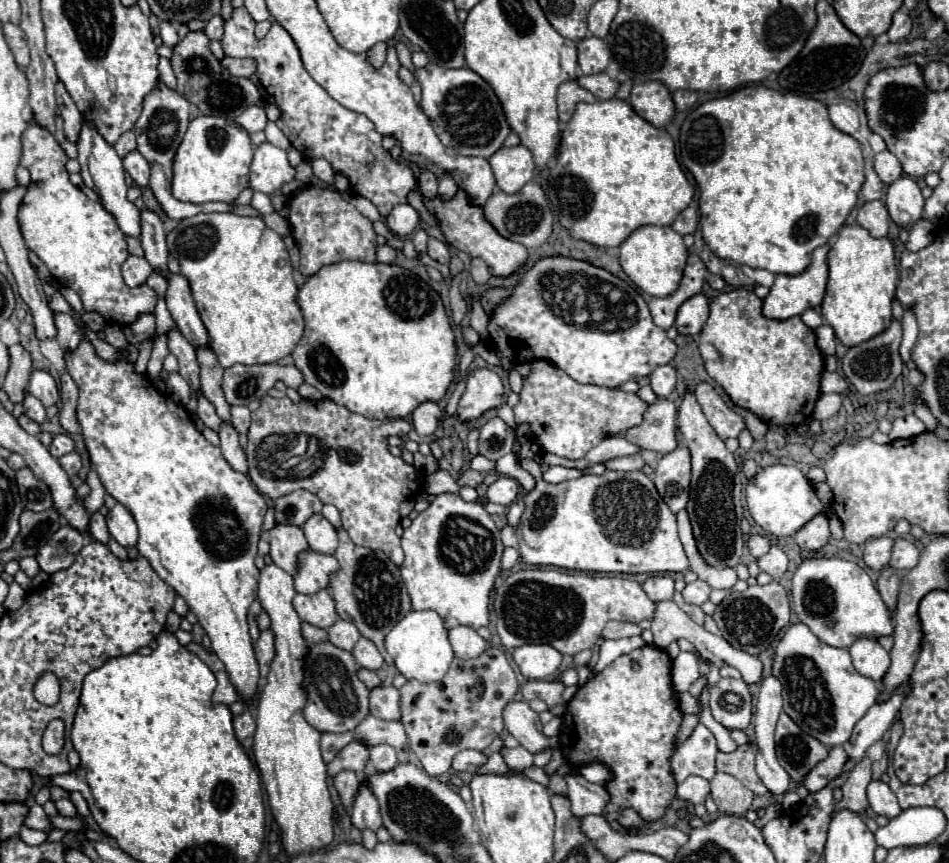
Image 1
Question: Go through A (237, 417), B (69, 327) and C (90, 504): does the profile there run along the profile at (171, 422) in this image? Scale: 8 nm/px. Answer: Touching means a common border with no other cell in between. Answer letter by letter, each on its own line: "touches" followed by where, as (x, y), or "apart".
A: apart
B: touches (76, 346)
C: touches (100, 480)

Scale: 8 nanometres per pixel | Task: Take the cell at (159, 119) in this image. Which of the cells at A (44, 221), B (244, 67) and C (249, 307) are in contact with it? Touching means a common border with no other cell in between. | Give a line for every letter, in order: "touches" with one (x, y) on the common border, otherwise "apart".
A: apart
B: apart
C: touches (205, 212)

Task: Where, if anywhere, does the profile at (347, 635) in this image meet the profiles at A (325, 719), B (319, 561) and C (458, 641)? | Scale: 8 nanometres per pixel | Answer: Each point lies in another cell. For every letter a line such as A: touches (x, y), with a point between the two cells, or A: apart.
A: touches (338, 647)
B: apart
C: apart

